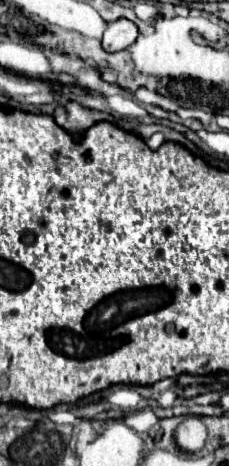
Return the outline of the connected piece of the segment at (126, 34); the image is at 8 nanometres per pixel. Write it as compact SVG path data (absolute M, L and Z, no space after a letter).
M120 18L108 24L102 38L102 46L106 52L120 52L120 50L126 50L136 38L138 38L136 24L126 18Z

